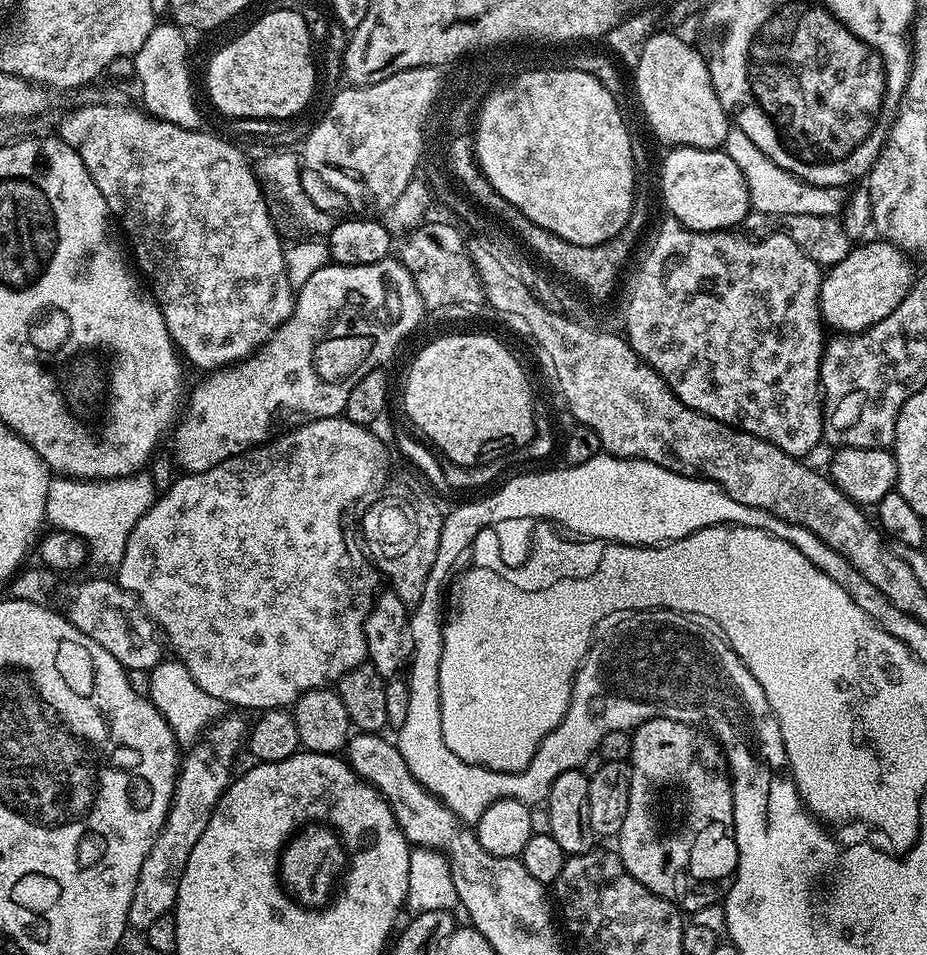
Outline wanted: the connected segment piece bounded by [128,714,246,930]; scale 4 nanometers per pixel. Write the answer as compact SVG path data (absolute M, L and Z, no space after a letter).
M224 714L213 720L179 761L176 788L172 791L172 803L168 805L164 825L154 838L154 846L150 846L146 862L142 862L142 870L138 870L138 882L134 886L134 898L130 898L128 911L129 929L148 928L158 918L169 915L176 907L178 886L186 870L190 850L194 850L194 842L202 838L202 830L206 830L213 808L233 779L232 763L240 748L242 752L242 745L246 740L246 724L244 728L244 720L240 717L243 715L232 715L236 716Z

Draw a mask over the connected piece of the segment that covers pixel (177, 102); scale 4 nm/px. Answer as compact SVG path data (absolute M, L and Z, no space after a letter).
M157 23L152 28L133 56L136 82L140 84L144 102L142 106L153 119L168 121L184 129L197 129L200 114L190 90L190 72L185 60L188 56L188 46L183 36L185 33L175 23L164 23Z

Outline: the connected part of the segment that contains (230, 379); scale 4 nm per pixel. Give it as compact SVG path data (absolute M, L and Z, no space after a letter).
M389 258L382 262L374 262L370 266L342 266L330 262L322 270L316 271L310 277L310 282L306 282L306 286L302 286L295 293L290 318L263 347L257 349L248 359L241 361L239 364L205 375L208 377L193 392L191 389L186 400L186 415L183 417L183 420L185 420L184 422L182 420L174 430L174 436L176 432L177 462L184 467L183 471L185 473L205 472L232 456L240 456L250 448L259 448L261 444L269 443L277 434L283 433L285 430L291 430L305 423L305 421L321 420L322 418L341 415L346 402L350 398L350 390L354 390L354 386L363 376L370 374L375 368L387 365L386 362L395 354L396 347L419 326L420 319L424 315L426 315L426 309L422 298L418 294L418 286L414 286L414 278L410 274L410 270L406 270L406 266L400 263L399 259Z

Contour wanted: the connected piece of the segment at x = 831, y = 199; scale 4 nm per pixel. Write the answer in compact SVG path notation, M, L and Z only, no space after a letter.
M729 127L722 151L731 158L734 166L738 166L738 170L742 170L742 178L746 178L748 187L748 202L753 209L764 211L766 214L818 215L835 218L843 213L846 205L846 192L843 187L819 188L817 184L805 184L794 173L782 170L782 166L778 166L770 157L762 154L762 150L758 150L758 146L754 146L754 142L750 142L750 138L746 138L746 134L742 134L740 128Z

